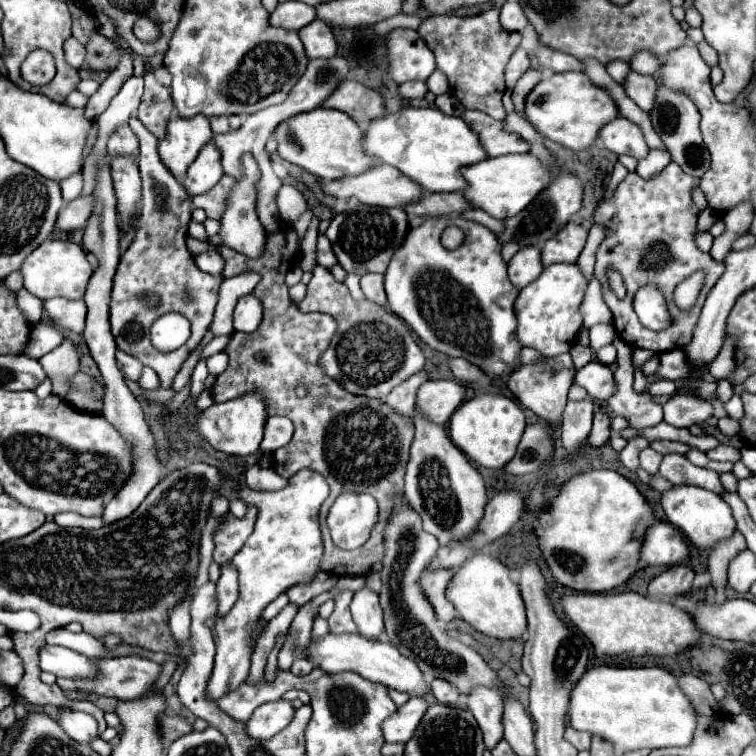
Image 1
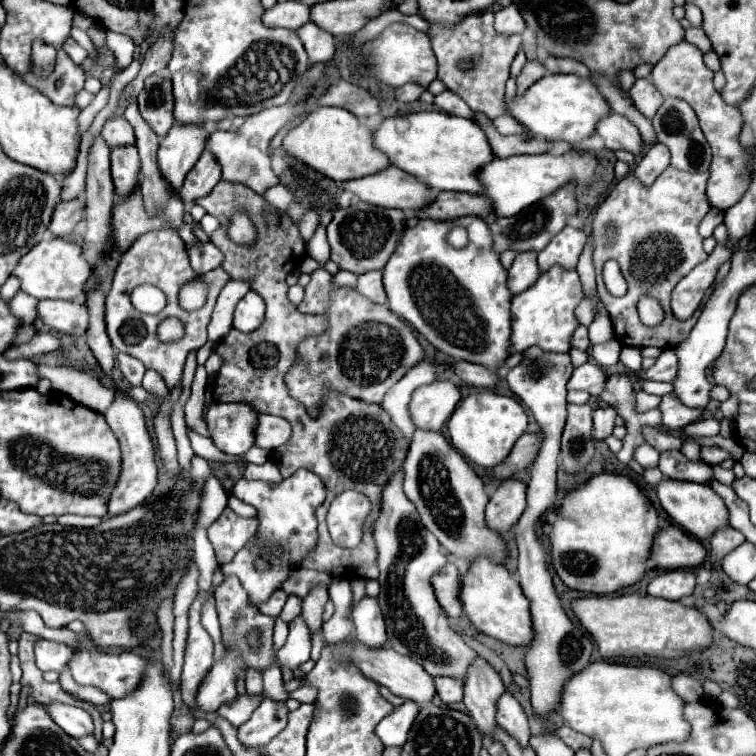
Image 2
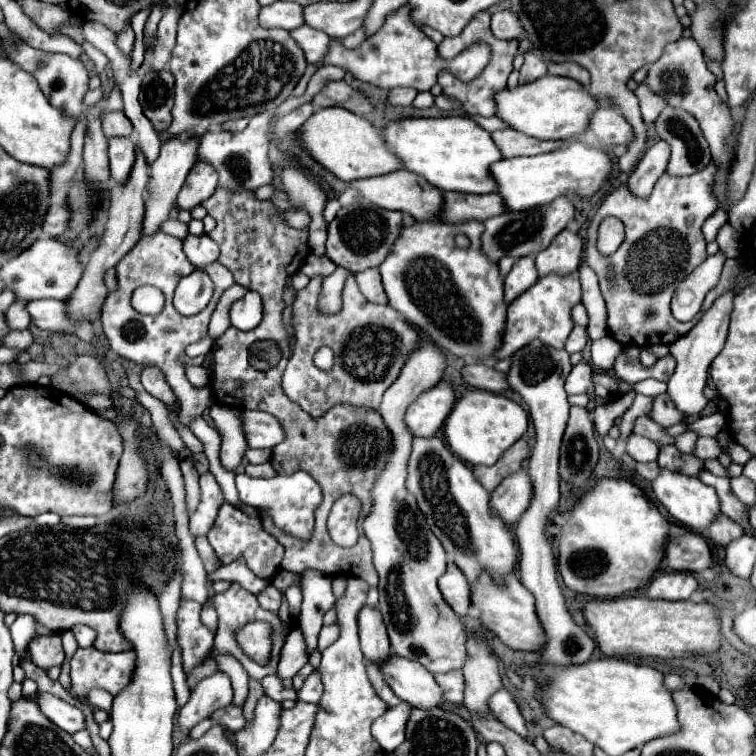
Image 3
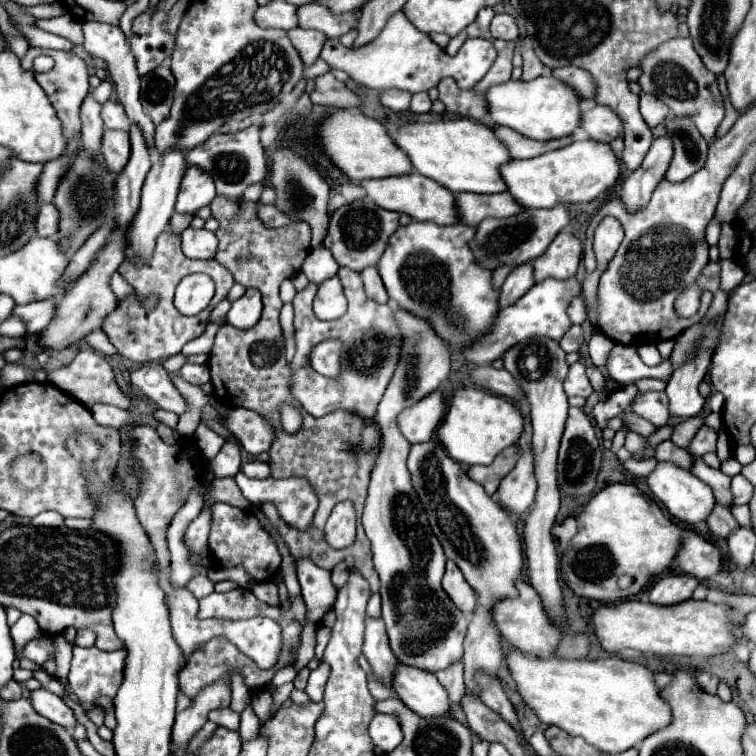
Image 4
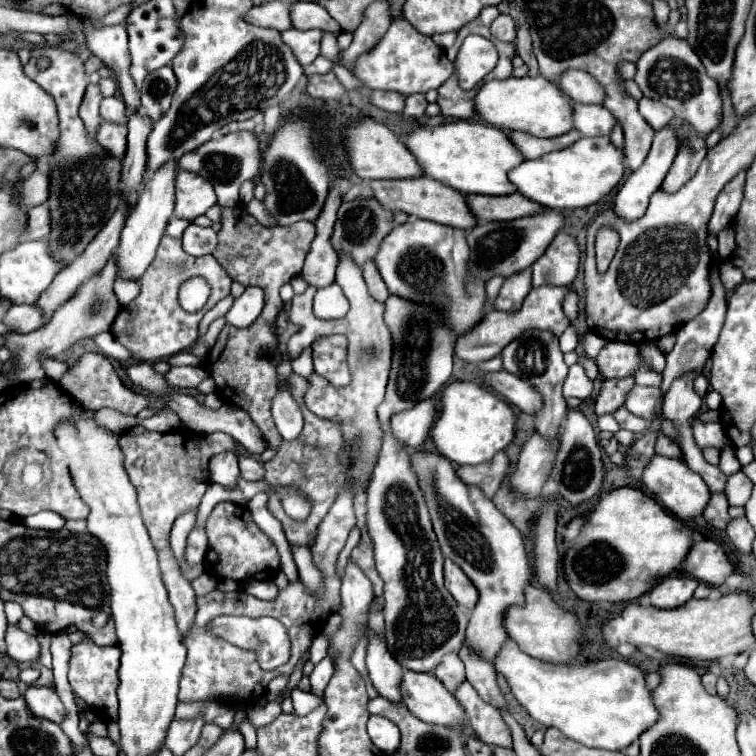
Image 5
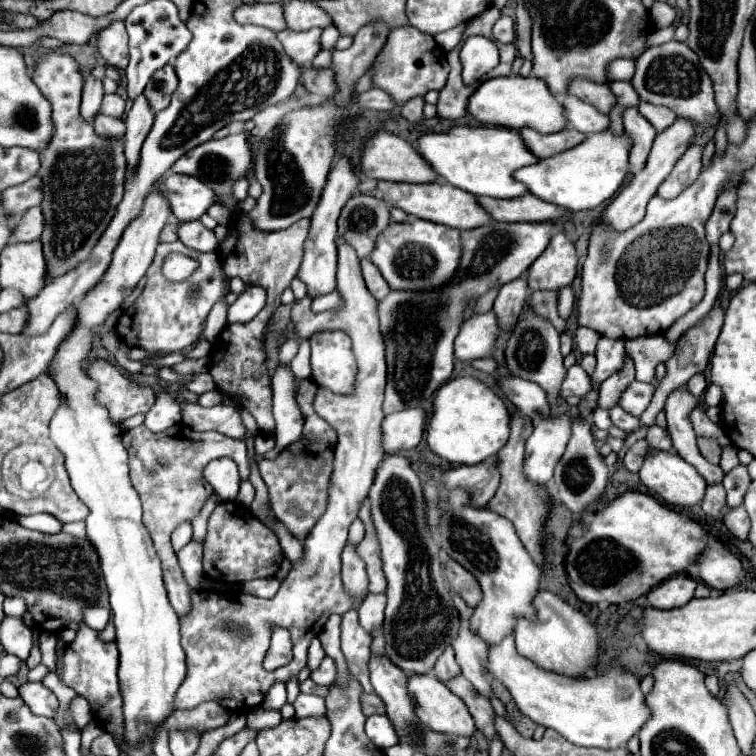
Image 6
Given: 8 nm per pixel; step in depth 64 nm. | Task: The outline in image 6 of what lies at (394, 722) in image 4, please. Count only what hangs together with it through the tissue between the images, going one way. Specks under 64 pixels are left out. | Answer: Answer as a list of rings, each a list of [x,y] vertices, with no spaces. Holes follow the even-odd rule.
[[[370,716],[366,720],[366,734],[368,738],[380,748],[380,750],[386,750],[390,746],[396,746],[400,742],[398,734],[396,734],[396,728],[394,724],[388,720],[388,716]]]

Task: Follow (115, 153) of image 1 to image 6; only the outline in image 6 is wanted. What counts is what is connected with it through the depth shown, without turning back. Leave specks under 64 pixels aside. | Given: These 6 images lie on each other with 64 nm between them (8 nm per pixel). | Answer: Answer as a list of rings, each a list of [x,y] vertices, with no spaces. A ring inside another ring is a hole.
[[[118,94],[104,96],[102,106],[100,106],[100,114],[112,116],[112,118],[122,118],[124,110],[126,110],[126,100],[122,96],[118,96]]]

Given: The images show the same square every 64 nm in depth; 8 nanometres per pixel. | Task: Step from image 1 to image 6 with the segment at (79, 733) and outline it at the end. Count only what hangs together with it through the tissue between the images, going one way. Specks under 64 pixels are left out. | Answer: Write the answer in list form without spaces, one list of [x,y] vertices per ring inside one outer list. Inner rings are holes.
[[[26,682],[24,686],[18,688],[20,698],[28,704],[32,714],[36,716],[46,716],[46,718],[56,718],[58,714],[58,698],[44,688],[40,682]]]

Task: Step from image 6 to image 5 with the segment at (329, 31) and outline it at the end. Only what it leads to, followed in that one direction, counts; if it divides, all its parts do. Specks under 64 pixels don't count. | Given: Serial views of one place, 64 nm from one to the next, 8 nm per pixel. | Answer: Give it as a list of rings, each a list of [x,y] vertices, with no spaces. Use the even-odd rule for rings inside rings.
[[[324,34],[324,38],[321,40],[320,54],[322,54],[324,58],[328,58],[332,64],[340,64],[342,48],[338,48],[336,36],[332,36],[332,34]]]

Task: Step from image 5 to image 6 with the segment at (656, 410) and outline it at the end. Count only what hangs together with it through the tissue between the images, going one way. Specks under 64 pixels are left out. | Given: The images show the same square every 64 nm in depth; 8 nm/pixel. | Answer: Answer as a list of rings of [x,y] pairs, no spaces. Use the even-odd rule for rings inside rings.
[[[632,382],[632,384],[628,386],[628,390],[622,392],[622,396],[620,396],[620,406],[622,406],[626,412],[630,412],[632,416],[640,416],[640,414],[648,408],[648,404],[650,404],[650,400],[652,400],[652,396],[654,396],[654,390],[656,390],[654,384]]]

